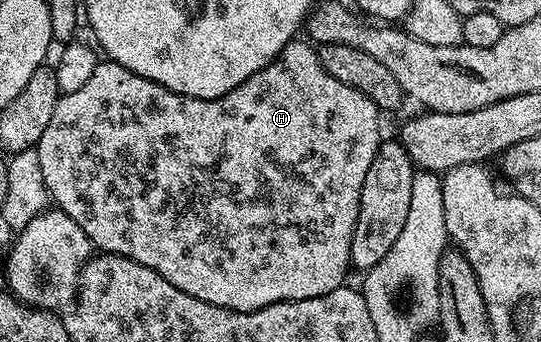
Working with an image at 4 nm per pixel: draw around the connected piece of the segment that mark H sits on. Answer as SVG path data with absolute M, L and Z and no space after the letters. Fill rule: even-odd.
M301 41L290 43L274 60L268 65L264 65L264 69L260 69L260 73L252 73L252 77L248 77L248 81L236 85L236 89L232 89L232 93L224 93L224 97L216 97L215 99L197 99L180 93L172 93L168 89L164 89L164 85L124 69L124 65L113 61L98 62L92 77L88 77L88 82L82 88L59 94L58 104L52 113L50 124L45 127L44 137L40 137L38 142L37 151L40 157L41 172L44 173L44 185L47 186L47 193L52 200L53 206L68 217L72 217L72 221L76 221L76 225L80 225L80 229L84 229L84 233L88 233L90 242L94 244L99 252L128 257L132 261L136 261L140 265L160 273L160 277L164 277L164 281L176 285L176 289L188 293L200 301L208 301L208 305L216 305L229 311L259 311L260 308L267 307L273 303L287 303L297 299L324 297L324 293L332 293L338 287L343 286L347 282L346 274L352 271L350 262L352 233L358 224L360 193L364 185L364 177L368 177L368 168L371 167L372 161L376 157L378 145L383 142L384 134L382 135L382 123L378 120L380 112L377 105L364 93L352 89L352 85L344 85L344 81L336 81L336 77L332 77L320 65L317 50L309 42L306 43L301 43Z

